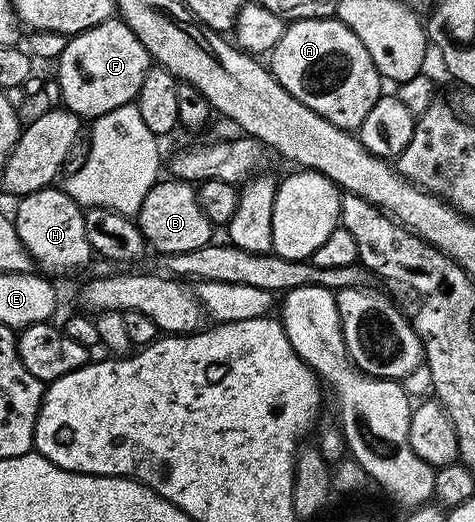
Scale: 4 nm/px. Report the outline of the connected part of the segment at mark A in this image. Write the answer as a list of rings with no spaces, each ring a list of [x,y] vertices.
[[[336,16],[288,22],[269,59],[273,77],[292,97],[340,129],[360,130],[363,119],[383,95],[383,78],[367,55],[367,47]]]

